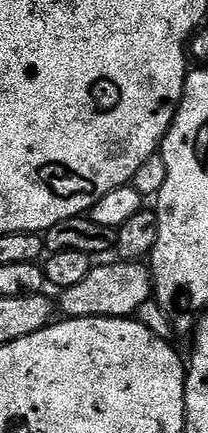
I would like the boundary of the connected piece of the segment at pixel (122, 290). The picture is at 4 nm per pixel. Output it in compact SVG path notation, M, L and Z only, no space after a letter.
M115 260L105 266L93 265L92 271L74 288L59 295L58 310L64 318L131 318L153 297L152 271L140 260Z

